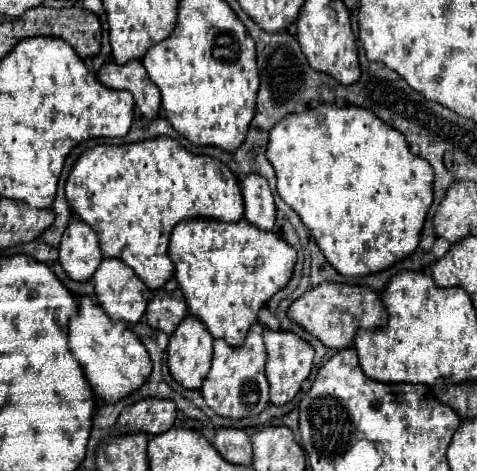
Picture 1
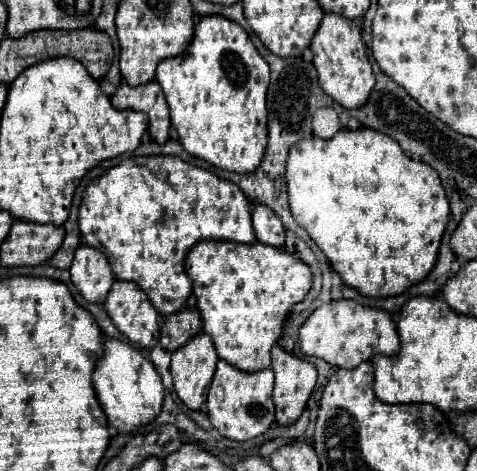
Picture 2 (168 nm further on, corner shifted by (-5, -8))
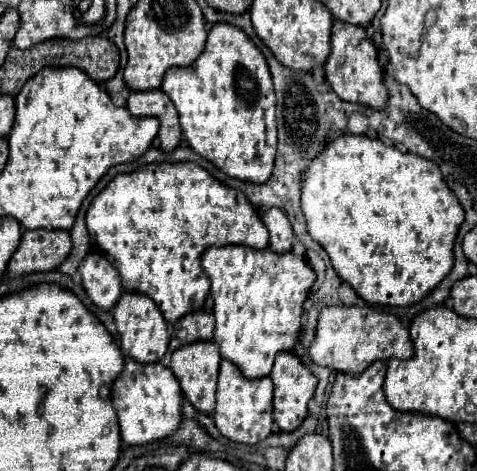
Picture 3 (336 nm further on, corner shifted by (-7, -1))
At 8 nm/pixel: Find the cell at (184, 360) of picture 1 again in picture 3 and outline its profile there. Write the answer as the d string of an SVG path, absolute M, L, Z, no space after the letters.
M195 341L171 353L169 367L177 377L185 397L197 411L207 415L211 415L215 409L219 363L221 363L219 347L213 341L209 343Z

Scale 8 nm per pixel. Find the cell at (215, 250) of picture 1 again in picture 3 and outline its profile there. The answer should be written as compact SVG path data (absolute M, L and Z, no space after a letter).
M227 245L227 247L209 247L201 257L203 271L211 281L213 297L213 315L215 315L215 333L213 343L219 345L221 357L233 361L245 377L265 377L271 373L275 355L279 351L291 351L299 329L303 301L309 295L309 289L315 283L315 271L307 259L295 257L293 253L275 253L273 249L253 249L245 245Z

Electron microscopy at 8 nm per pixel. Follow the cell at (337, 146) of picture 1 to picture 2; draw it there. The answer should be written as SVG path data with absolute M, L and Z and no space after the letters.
M341 128L331 140L321 140L317 136L309 138L309 140L301 140L299 144L295 144L289 150L285 180L287 180L287 192L289 192L289 206L291 206L291 214L293 214L295 222L301 228L305 228L307 234L315 240L315 244L323 250L323 254L329 258L333 270L341 276L343 284L355 288L361 296L369 296L369 298L399 296L407 288L411 288L413 284L425 280L427 274L433 270L433 266L437 262L437 254L439 254L439 244L441 244L441 238L443 238L443 232L447 228L449 214L451 214L449 200L445 198L445 190L441 186L441 180L439 180L437 172L429 164L415 162L409 156L405 156L401 146L393 138L389 138L389 136L381 134L381 132L373 132L371 128L359 128L359 130Z

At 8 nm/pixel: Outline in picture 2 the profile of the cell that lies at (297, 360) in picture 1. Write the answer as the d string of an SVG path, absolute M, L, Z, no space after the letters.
M279 346L271 350L271 370L275 372L275 418L281 426L291 426L305 410L317 382L317 370L313 364L285 352Z

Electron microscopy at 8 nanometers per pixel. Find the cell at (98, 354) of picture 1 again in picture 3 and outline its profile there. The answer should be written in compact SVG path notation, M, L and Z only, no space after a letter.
M125 357L123 375L113 381L111 397L119 419L121 437L129 445L141 445L163 439L179 427L183 393L171 369L161 363L139 365L139 361L131 361L131 357Z

